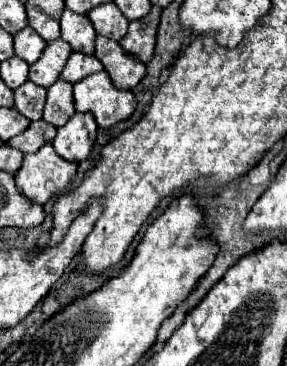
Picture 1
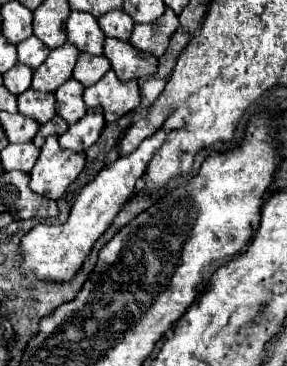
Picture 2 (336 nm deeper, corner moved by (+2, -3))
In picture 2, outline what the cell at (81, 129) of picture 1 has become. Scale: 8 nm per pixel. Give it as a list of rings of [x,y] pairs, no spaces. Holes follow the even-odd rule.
[[[94,107],[94,109],[88,109],[86,115],[70,125],[70,129],[60,135],[60,145],[64,149],[72,149],[72,151],[86,151],[90,145],[94,145],[104,129],[104,111],[100,107]]]

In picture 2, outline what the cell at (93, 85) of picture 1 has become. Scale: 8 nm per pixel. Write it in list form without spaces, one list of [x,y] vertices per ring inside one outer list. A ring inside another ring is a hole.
[[[108,71],[98,83],[84,89],[86,107],[96,107],[96,97],[104,109],[104,119],[112,123],[140,105],[140,87],[136,79],[124,83],[118,81],[114,71]]]

